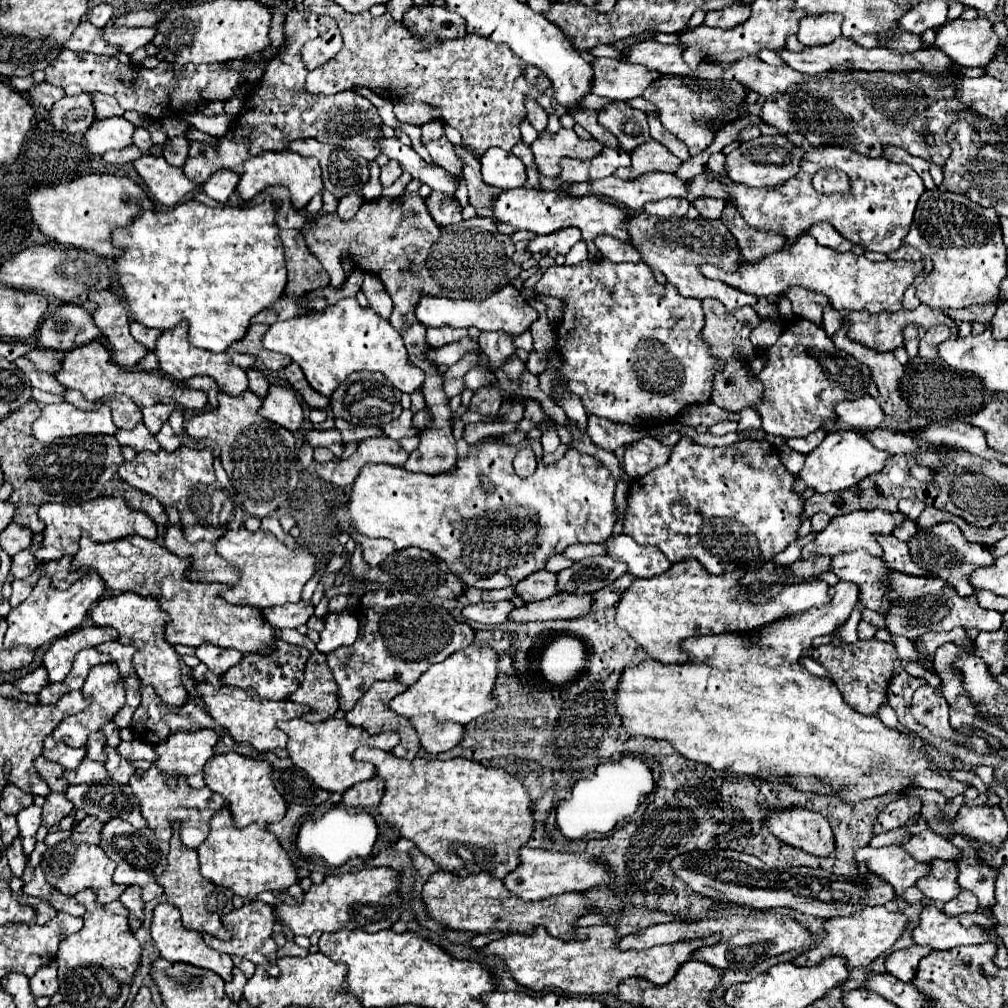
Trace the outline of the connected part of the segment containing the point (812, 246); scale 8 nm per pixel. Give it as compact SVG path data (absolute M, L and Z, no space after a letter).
M803 234L795 244L785 246L781 252L765 256L755 266L743 262L735 274L723 272L715 266L701 266L699 270L713 280L721 280L757 298L781 296L783 290L789 286L803 286L807 290L825 294L831 300L835 310L867 310L871 314L877 314L877 312L901 310L905 290L923 272L923 260L921 262L907 262L907 260L871 262L865 256L855 256L853 252L841 254L833 248L819 246L815 238Z

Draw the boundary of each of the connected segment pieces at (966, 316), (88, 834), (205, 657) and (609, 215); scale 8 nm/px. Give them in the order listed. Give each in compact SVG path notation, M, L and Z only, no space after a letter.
M987 304L987 306L971 306L971 308L965 308L961 310L961 320L967 320L967 322L991 322L993 314L995 314L995 304Z
M87 816L85 820L79 822L79 826L75 828L71 840L73 840L75 844L79 844L79 842L99 844L99 840L101 840L101 824L103 824L103 822L99 822L97 818Z
M205 644L197 648L197 658L217 676L225 674L225 670L229 670L233 664L237 664L241 660L241 652L237 650L221 650L219 646L213 644Z
M517 188L517 190L501 192L493 202L493 210L501 222L511 224L517 230L531 230L535 234L553 234L557 230L575 226L583 232L583 240L595 240L601 234L609 234L625 244L631 244L629 234L625 232L625 226L623 226L629 220L629 216L621 208L599 200L597 196L575 198L575 196L567 196L565 192Z

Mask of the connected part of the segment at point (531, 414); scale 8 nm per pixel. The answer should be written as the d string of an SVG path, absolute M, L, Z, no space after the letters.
M527 400L525 418L531 418L531 420L535 420L535 422L541 422L541 420L545 420L547 416L543 414L543 410L541 410L541 406L539 406L537 400Z

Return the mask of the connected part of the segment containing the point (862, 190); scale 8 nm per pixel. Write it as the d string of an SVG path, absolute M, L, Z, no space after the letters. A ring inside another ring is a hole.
M791 134L787 138L805 150L805 160L801 162L797 176L783 186L749 188L731 182L729 178L721 178L745 222L767 232L783 232L787 238L797 238L811 224L827 220L843 238L863 246L865 250L881 250L883 254L889 254L903 244L903 238L911 228L919 196L925 192L923 180L909 164L895 164L885 158L867 158L849 148L837 146L821 146L821 150L811 148L801 134ZM819 168L839 168L847 172L851 192L819 194L811 184L811 178Z

